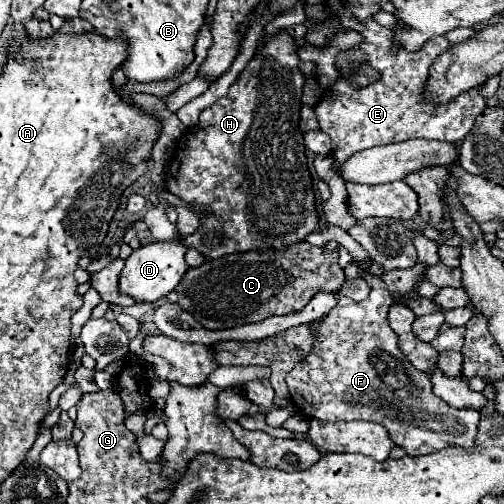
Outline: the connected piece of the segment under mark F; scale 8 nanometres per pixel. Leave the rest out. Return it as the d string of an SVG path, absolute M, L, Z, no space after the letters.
M365 273L363 277L371 285L371 295L361 303L348 303L348 297L336 293L338 303L325 317L313 321L313 351L297 363L291 373L285 377L291 393L291 403L299 415L305 419L321 419L321 421L373 421L383 425L389 431L389 437L395 445L403 447L407 455L427 455L441 451L443 447L465 447L471 449L475 445L475 431L479 423L479 411L475 409L455 409L443 399L435 397L431 391L429 375L411 367L407 357L399 351L397 335L387 327L387 309L393 303L387 285L377 277Z

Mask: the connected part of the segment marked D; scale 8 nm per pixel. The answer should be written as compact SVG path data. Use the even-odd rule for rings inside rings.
M177 235L173 241L151 241L141 245L125 261L119 279L119 291L141 303L157 303L177 287L177 283L189 269L189 265L185 263L185 251L187 247L183 245L181 235Z

